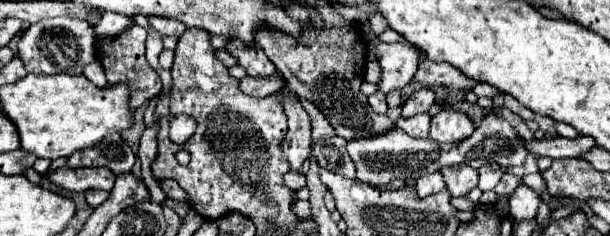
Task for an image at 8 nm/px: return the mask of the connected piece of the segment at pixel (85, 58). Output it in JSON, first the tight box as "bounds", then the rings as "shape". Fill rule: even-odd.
{"bounds":[18,18,96,74],"shape":[[[50,18],[28,26],[18,42],[18,58],[30,74],[80,74],[84,66],[94,60],[94,42],[96,34],[88,22]]]}

